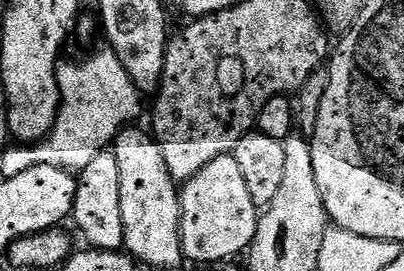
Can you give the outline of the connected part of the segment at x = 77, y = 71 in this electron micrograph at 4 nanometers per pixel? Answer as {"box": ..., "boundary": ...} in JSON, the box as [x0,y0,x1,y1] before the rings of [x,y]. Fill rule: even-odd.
{"box":[16,47,142,173],"boundary":[[[102,47],[93,57],[81,61],[62,62],[57,68],[57,84],[61,99],[57,124],[44,141],[20,148],[16,170],[55,165],[64,171],[80,173],[98,153],[112,144],[120,131],[136,120],[133,118],[141,111],[142,92],[131,82],[126,69],[108,47]]]}

